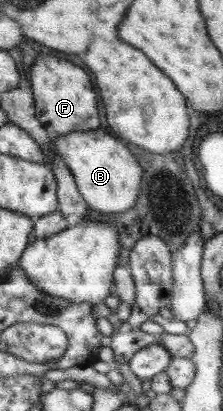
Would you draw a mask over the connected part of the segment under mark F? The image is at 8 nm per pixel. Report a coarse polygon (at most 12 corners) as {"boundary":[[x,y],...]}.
{"boundary":[[38,56],[29,81],[50,138],[100,126],[90,76]]}

